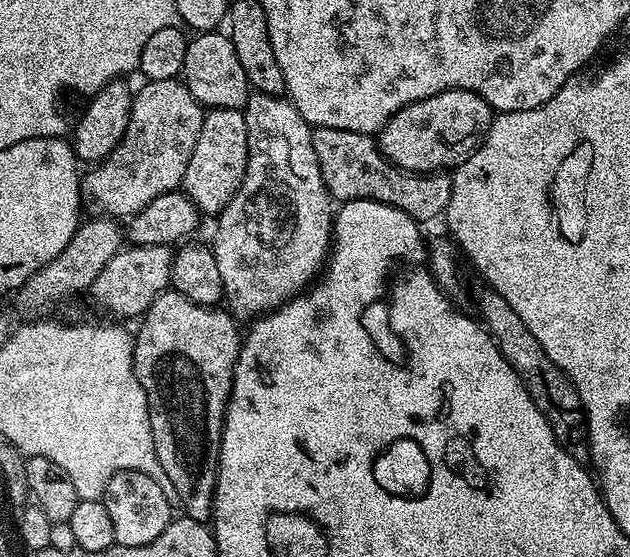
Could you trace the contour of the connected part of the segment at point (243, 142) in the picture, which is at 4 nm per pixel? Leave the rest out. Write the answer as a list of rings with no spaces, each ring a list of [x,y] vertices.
[[[238,108],[205,111],[198,142],[194,142],[194,154],[190,154],[190,162],[186,166],[182,191],[192,199],[200,213],[218,214],[240,188],[247,161],[248,135],[243,111]]]

